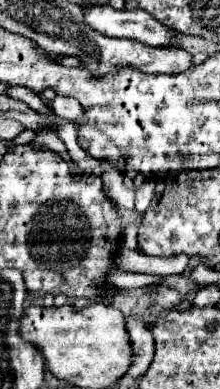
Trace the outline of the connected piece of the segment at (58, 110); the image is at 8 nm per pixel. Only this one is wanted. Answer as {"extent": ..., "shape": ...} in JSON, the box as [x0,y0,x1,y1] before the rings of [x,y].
{"extent":[47,95,83,121],"shape":[[[55,95],[51,101],[47,101],[47,107],[49,107],[55,115],[59,115],[59,117],[63,117],[63,119],[67,119],[67,121],[81,119],[81,115],[83,115],[81,105],[75,103],[71,97]]]}

